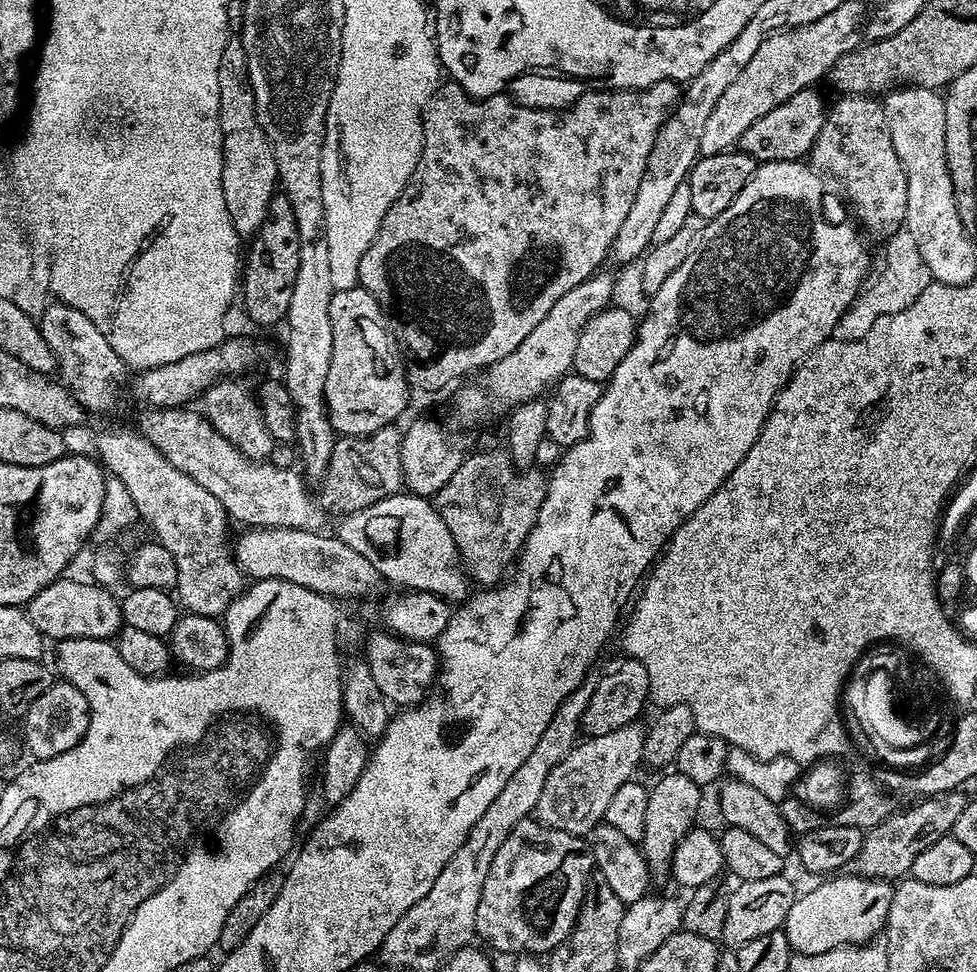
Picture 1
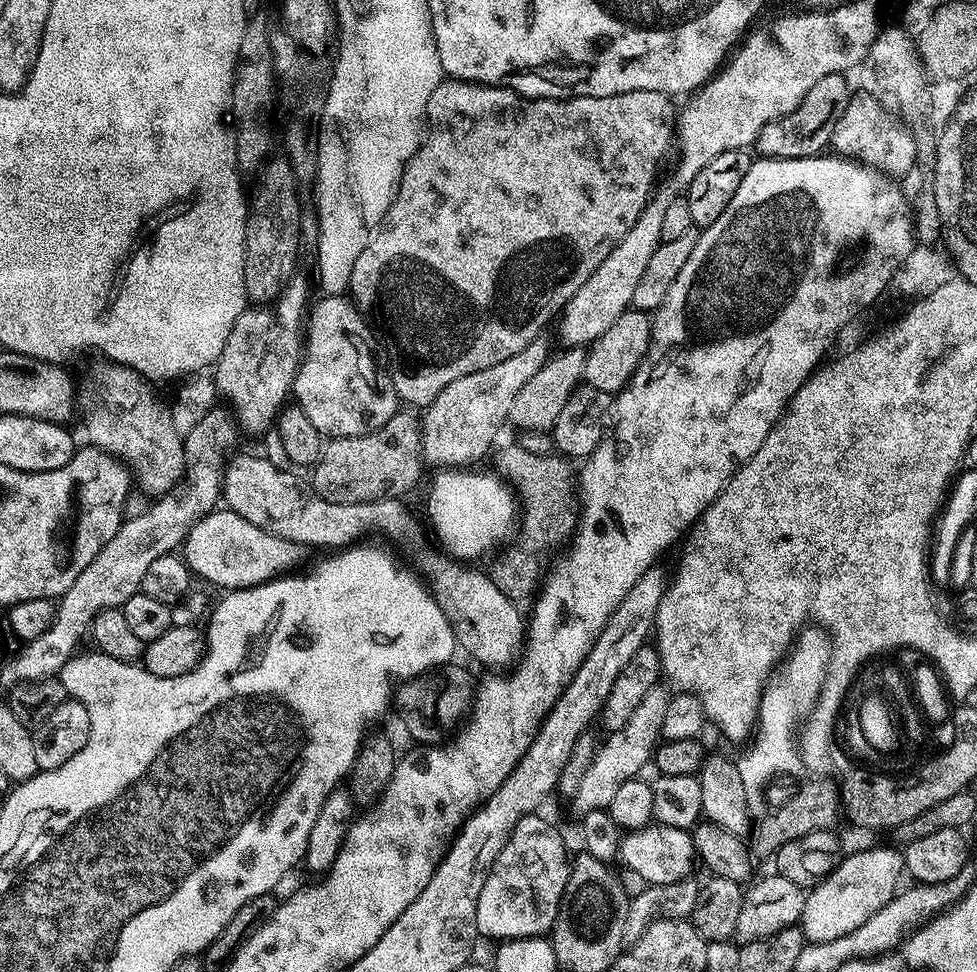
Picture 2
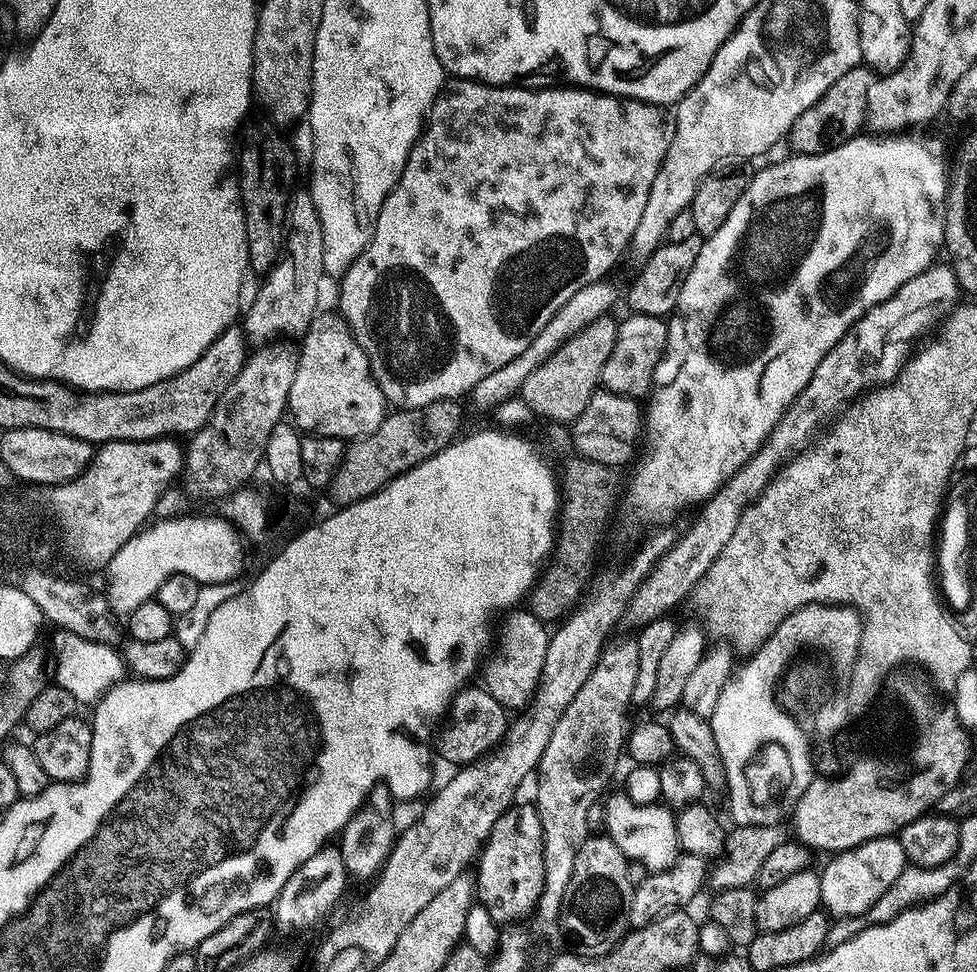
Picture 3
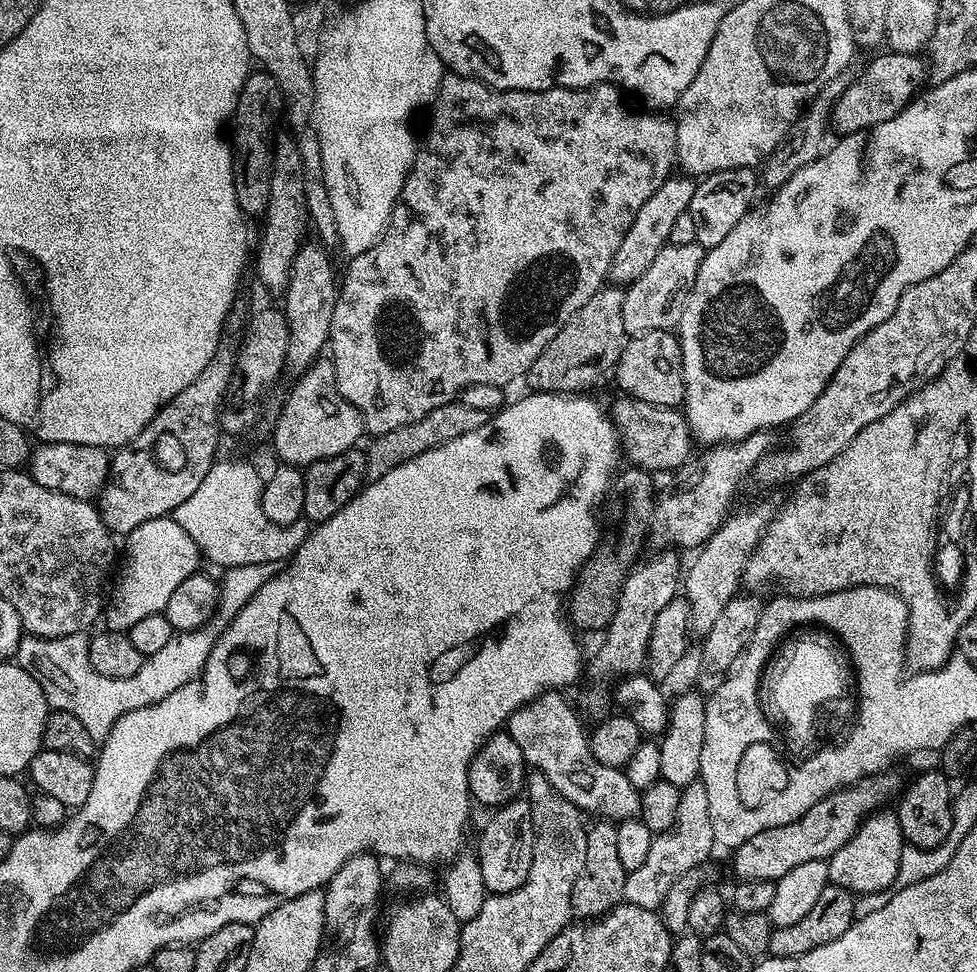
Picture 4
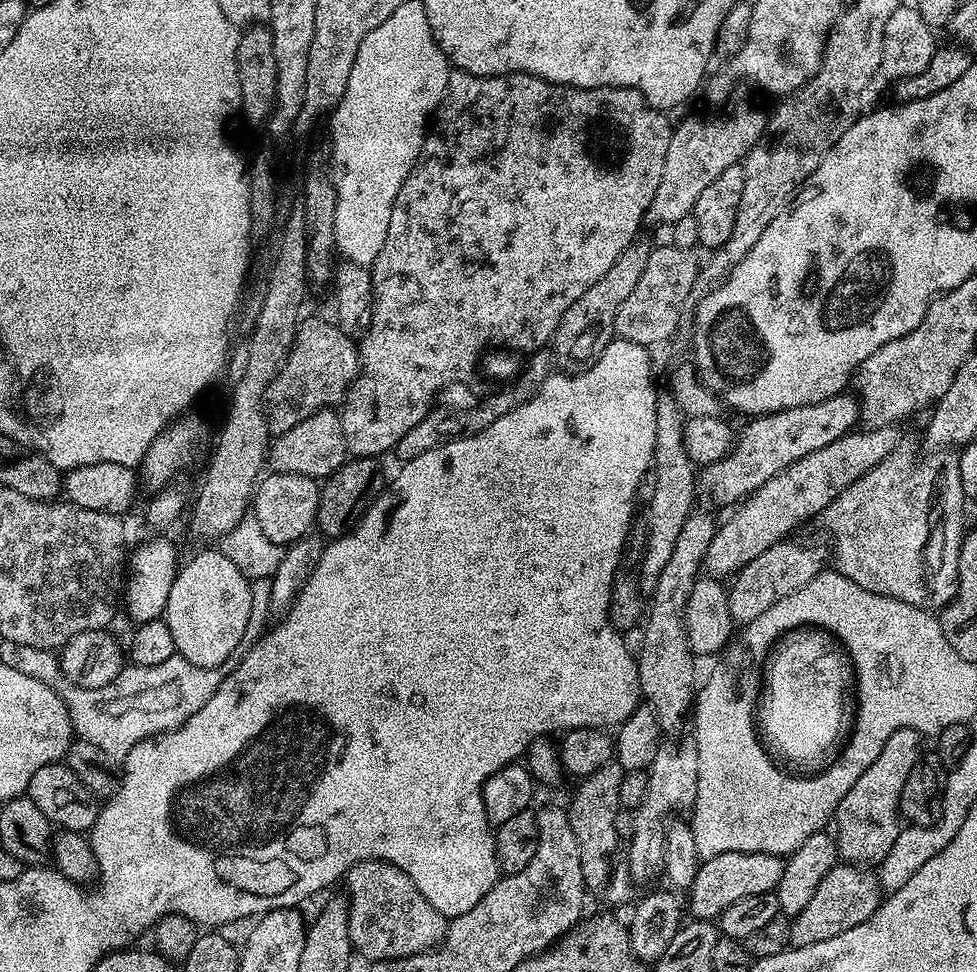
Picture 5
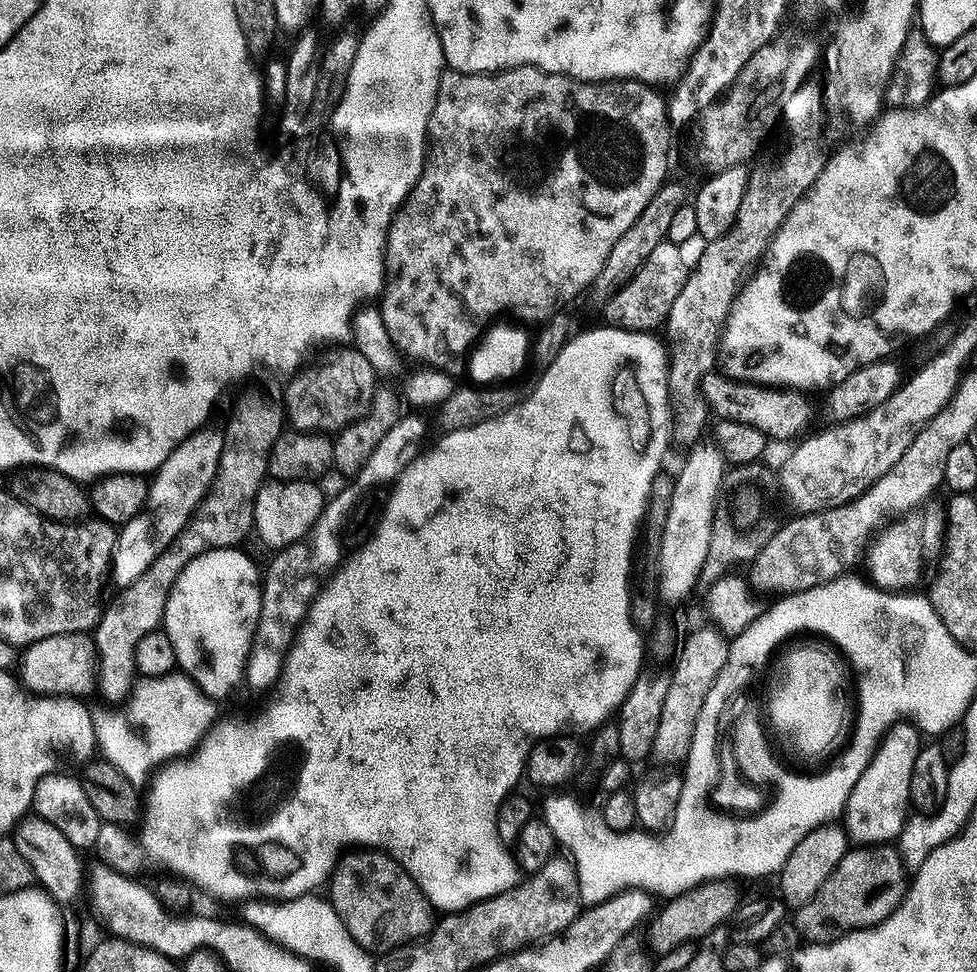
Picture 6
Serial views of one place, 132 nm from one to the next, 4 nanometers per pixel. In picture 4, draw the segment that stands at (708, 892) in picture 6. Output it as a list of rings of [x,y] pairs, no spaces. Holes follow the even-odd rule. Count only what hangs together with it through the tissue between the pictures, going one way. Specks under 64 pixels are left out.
[[[883,770],[874,776],[865,776],[857,784],[839,788],[837,792],[831,792],[810,810],[806,810],[802,818],[794,822],[786,822],[786,826],[768,828],[762,834],[754,834],[754,838],[742,842],[731,853],[732,872],[737,876],[735,879],[740,882],[777,881],[782,878],[782,874],[790,874],[794,866],[802,866],[802,862],[829,860],[835,852],[842,850],[842,846],[846,846],[846,842],[850,842],[850,838],[860,829],[865,818],[891,805],[901,795],[900,776],[890,771],[892,770]]]

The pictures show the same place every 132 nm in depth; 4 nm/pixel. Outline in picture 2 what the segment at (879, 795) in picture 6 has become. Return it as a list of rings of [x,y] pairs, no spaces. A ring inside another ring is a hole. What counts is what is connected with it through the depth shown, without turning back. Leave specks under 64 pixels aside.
[[[864,848],[853,856],[845,855],[840,865],[805,895],[804,913],[798,921],[799,927],[804,929],[805,941],[830,942],[842,938],[842,934],[850,934],[850,930],[858,930],[866,918],[878,914],[878,910],[896,895],[896,879],[904,875],[904,858],[897,849],[895,852],[892,848]]]

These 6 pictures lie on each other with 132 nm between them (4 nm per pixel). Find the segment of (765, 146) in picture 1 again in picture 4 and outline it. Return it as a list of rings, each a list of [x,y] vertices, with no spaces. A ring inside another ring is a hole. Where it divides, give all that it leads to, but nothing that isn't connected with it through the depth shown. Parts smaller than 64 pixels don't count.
[[[891,50],[885,53],[885,56],[874,57],[864,73],[853,84],[849,83],[843,94],[837,98],[830,117],[830,124],[835,131],[837,128],[840,136],[864,132],[882,122],[890,122],[890,118],[900,113],[925,87],[924,79],[926,81],[929,79],[930,68],[917,53]]]

